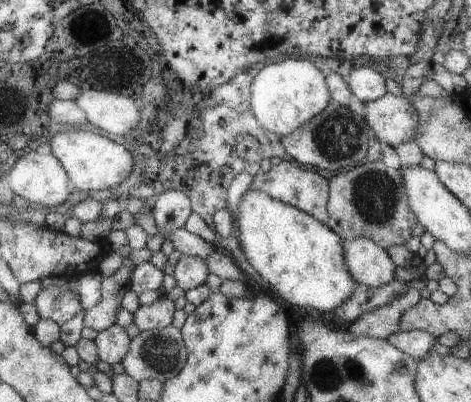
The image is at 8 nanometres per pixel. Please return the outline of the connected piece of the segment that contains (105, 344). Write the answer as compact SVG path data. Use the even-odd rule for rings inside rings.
M112 324L98 332L93 342L96 345L98 359L110 366L114 363L120 363L120 359L123 359L124 353L128 351L130 337L126 335L123 327Z

